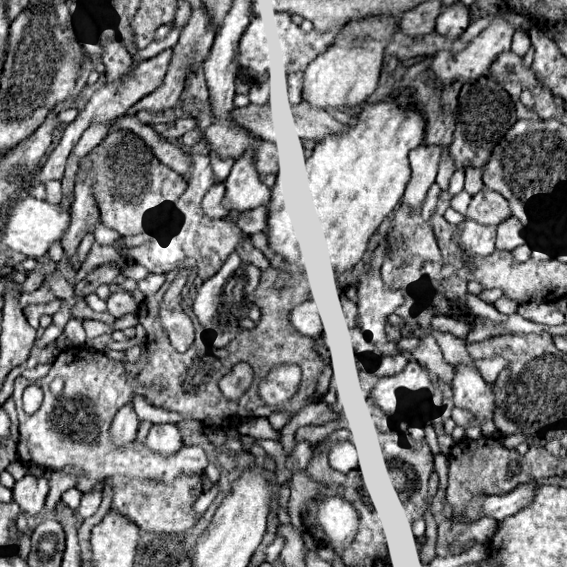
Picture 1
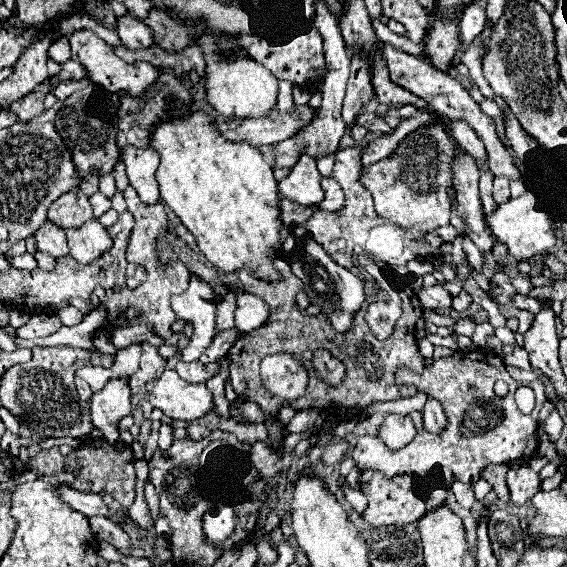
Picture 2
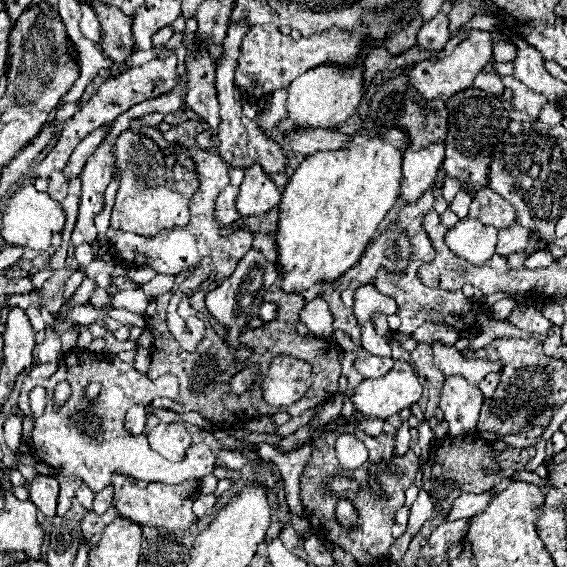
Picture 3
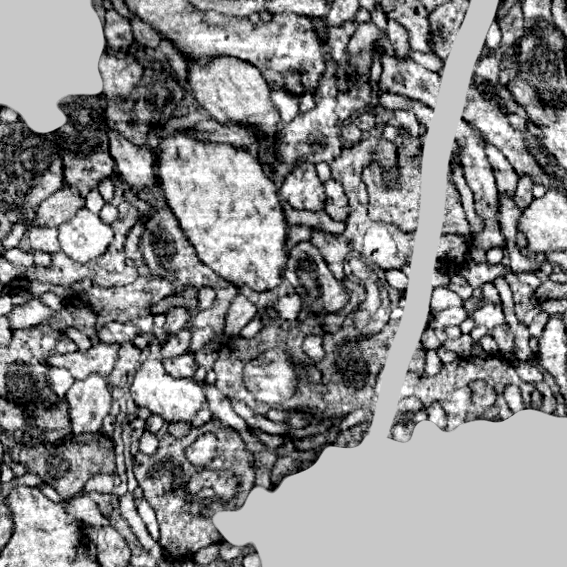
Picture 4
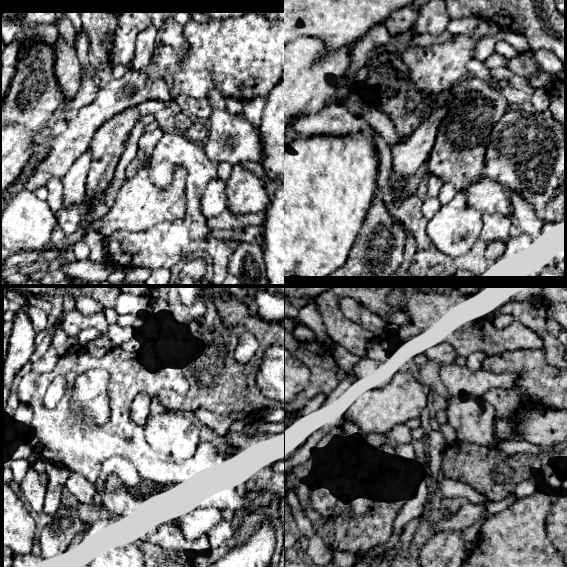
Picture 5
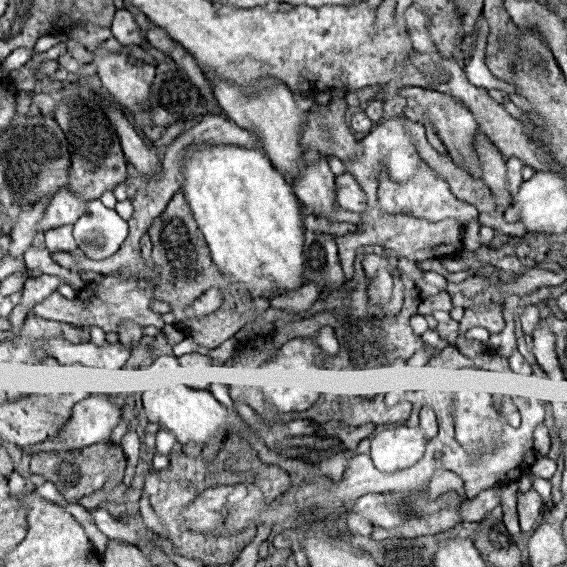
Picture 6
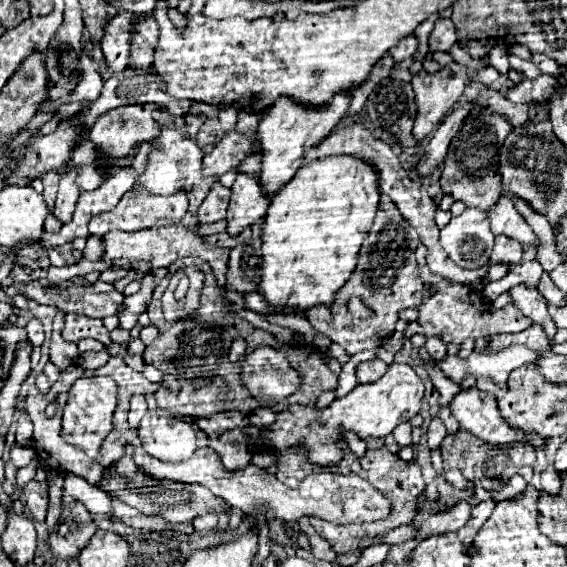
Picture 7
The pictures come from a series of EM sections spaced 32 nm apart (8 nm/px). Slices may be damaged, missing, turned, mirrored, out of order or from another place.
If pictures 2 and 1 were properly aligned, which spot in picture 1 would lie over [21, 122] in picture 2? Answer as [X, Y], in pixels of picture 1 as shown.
[549, 119]

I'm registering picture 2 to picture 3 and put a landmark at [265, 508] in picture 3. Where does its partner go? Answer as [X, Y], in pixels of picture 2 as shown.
[297, 511]

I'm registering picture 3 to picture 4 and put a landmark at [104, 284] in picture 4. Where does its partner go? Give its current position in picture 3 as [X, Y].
[451, 290]

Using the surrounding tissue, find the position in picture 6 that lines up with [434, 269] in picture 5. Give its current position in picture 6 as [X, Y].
[122, 268]

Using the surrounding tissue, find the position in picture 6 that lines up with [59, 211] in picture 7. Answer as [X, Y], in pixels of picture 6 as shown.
[507, 198]

